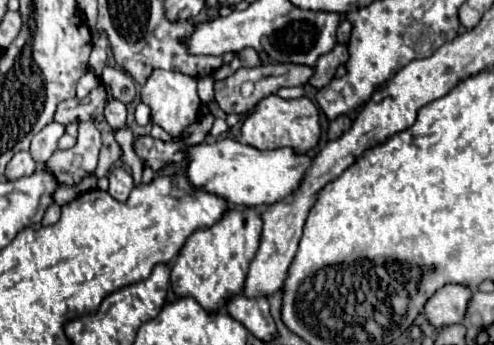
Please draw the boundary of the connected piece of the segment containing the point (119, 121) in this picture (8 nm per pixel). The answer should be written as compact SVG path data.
M116 99L107 103L105 107L105 119L107 119L107 123L109 123L113 129L123 127L126 123L126 117L127 108L125 104Z

